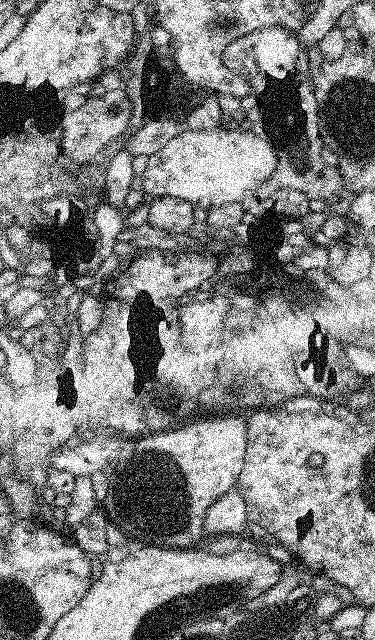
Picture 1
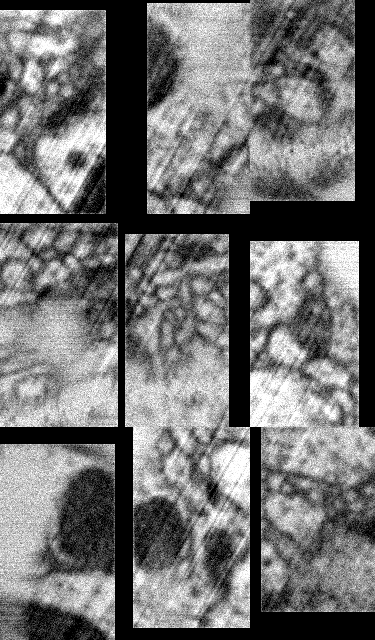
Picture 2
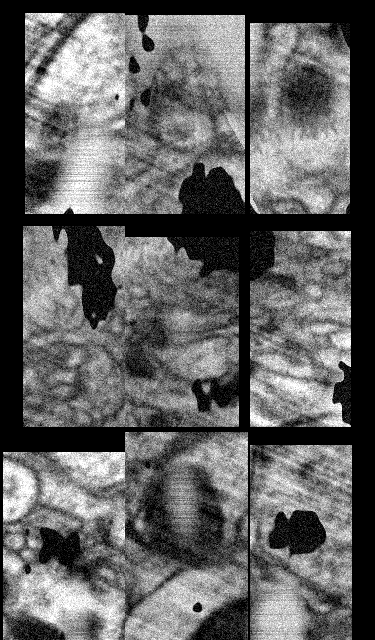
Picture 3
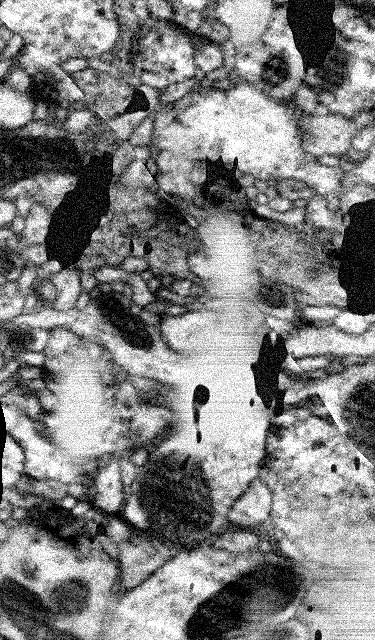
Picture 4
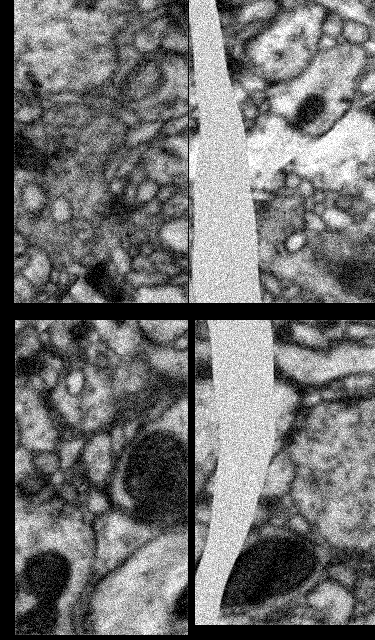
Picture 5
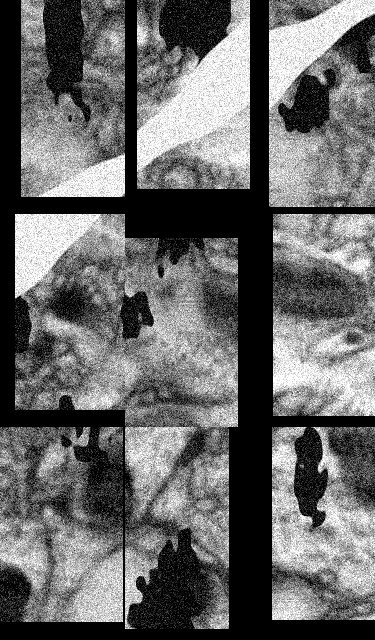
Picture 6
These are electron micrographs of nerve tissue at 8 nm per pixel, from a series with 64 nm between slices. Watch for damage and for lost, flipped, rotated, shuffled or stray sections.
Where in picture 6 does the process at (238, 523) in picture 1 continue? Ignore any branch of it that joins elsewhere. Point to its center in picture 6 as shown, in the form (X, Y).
(175, 499)

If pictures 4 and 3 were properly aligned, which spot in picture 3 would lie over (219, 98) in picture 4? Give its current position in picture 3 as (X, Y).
(237, 161)

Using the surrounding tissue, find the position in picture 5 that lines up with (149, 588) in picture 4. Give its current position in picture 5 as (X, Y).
(129, 569)

